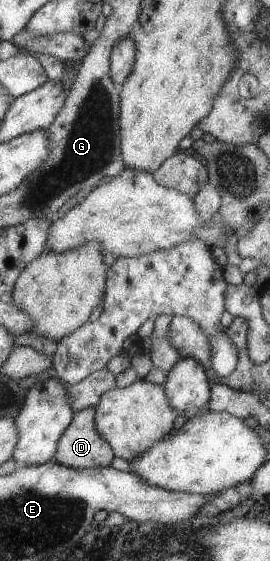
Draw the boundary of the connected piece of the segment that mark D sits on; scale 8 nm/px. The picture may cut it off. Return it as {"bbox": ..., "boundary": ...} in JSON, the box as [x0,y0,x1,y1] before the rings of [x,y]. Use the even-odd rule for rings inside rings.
{"bbox":[53,406,113,469],"boundary":[[[94,406],[74,411],[73,421],[58,439],[53,461],[75,469],[107,467],[113,448],[95,428]]]}

